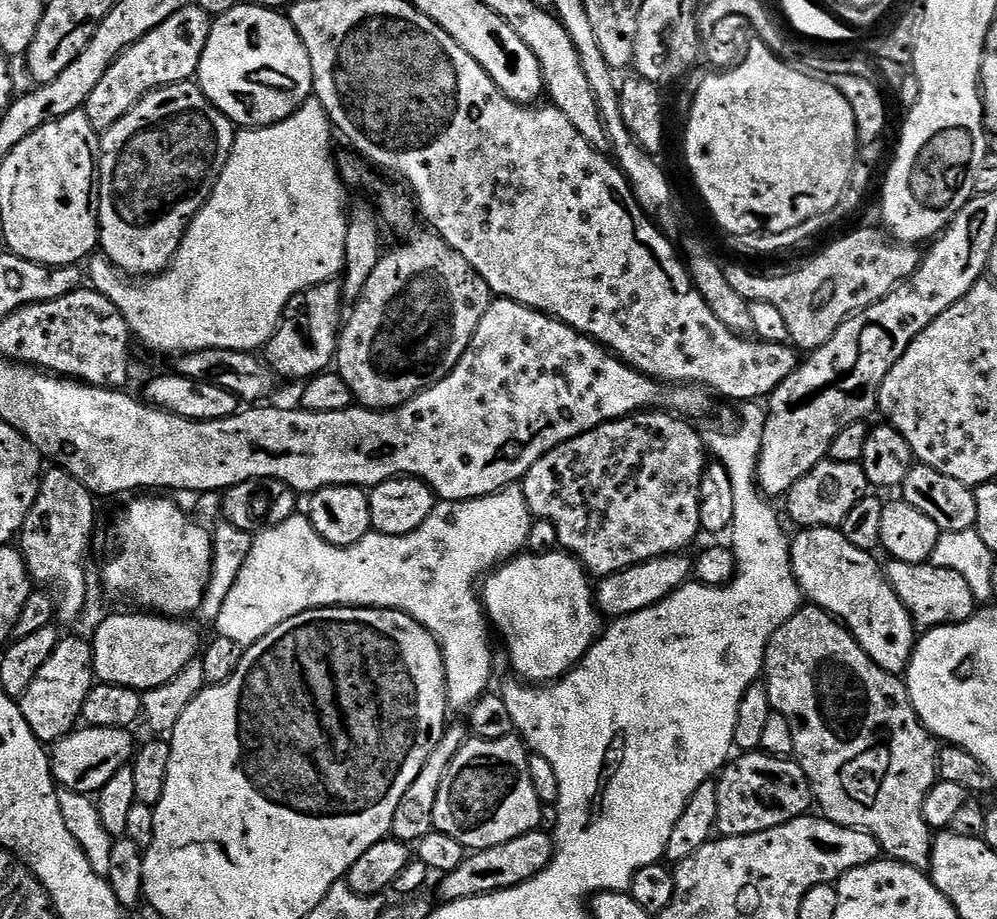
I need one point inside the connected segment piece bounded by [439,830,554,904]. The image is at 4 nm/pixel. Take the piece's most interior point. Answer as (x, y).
(485, 871)

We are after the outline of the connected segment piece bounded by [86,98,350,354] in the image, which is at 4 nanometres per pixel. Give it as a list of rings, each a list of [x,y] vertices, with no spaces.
[[[315,98],[307,100],[290,118],[268,128],[237,131],[230,158],[206,206],[190,222],[176,259],[159,276],[133,282],[103,254],[96,254],[86,264],[91,287],[110,298],[126,318],[133,337],[156,352],[263,349],[285,319],[292,296],[299,297],[345,271],[350,208],[344,205],[346,185],[340,178],[337,157],[332,157],[332,136],[332,122],[322,102]]]

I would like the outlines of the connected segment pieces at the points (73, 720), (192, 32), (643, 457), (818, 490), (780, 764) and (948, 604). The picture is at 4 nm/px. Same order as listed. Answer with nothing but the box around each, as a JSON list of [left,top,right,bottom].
[[19,635,93,746],[83,6,213,133],[522,410,706,578],[786,458,870,529],[715,750,814,836],[886,559,978,629]]

